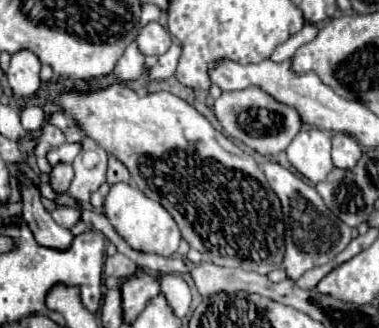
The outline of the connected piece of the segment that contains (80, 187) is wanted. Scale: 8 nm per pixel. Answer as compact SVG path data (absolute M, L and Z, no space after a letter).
M83 139L83 149L73 161L75 179L69 187L69 195L79 201L81 205L89 205L89 197L97 191L103 183L107 183L107 159L109 155L93 143L93 139Z

